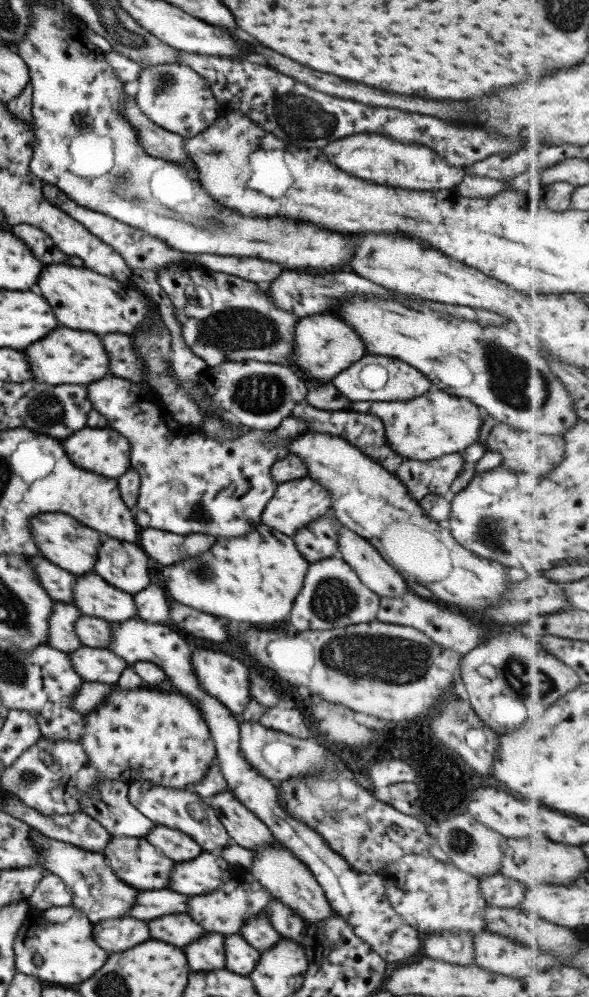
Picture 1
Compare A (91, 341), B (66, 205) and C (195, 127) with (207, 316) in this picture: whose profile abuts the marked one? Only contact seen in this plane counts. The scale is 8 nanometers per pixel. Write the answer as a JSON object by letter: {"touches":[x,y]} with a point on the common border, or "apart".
{"A":"apart","B":{"touches":[169,262]},"C":"apart"}

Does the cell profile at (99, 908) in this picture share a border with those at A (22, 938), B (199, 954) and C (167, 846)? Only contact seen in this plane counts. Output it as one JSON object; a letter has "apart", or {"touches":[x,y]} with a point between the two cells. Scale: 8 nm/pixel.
{"A":{"touches":[81,912]},"B":"apart","C":"apart"}

